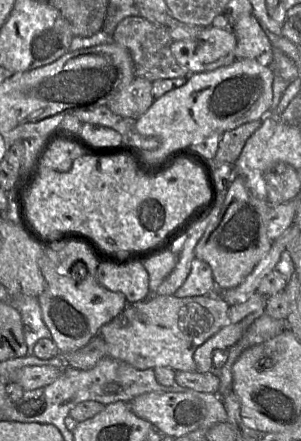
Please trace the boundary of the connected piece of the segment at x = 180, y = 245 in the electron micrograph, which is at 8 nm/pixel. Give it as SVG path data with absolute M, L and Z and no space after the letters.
M227 190L219 191L216 206L208 214L198 219L185 234L174 242L171 250L176 258L175 267L158 286L156 292L151 295L174 295L184 283L195 258L195 246L203 236L208 224L218 216L226 193Z

